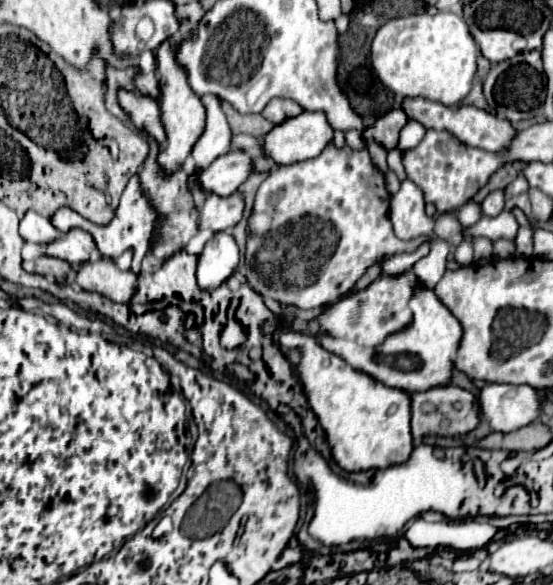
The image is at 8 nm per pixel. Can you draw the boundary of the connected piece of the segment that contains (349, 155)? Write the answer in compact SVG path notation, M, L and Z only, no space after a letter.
M328 145L318 157L292 165L280 165L260 185L252 215L248 219L246 241L246 279L262 297L298 309L314 309L334 303L348 293L368 267L394 253L414 251L418 241L402 241L394 235L390 221L390 193L384 173L372 163L366 149L336 149Z

